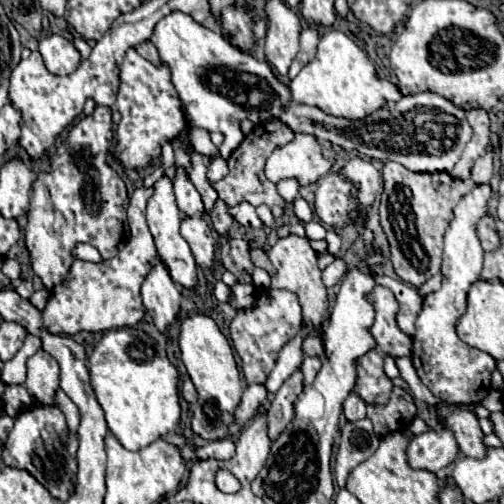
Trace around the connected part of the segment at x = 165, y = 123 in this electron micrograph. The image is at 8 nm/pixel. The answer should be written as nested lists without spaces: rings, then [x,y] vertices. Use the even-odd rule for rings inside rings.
[[[133,48],[127,50],[121,64],[117,102],[111,109],[121,112],[121,122],[117,124],[115,152],[127,168],[143,168],[151,162],[157,162],[161,156],[161,146],[177,138],[187,128],[181,102],[171,84],[171,74],[167,66],[153,66]]]

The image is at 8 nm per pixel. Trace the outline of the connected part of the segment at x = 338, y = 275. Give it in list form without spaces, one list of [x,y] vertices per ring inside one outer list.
[[[335,258],[335,260],[333,260],[333,264],[329,264],[329,266],[323,270],[323,282],[325,282],[325,286],[327,286],[327,288],[331,288],[331,286],[339,284],[345,272],[347,272],[345,262],[343,262],[343,260],[339,260],[339,258]]]

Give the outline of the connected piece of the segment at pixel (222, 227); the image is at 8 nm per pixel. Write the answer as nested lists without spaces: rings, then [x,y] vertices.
[[[215,200],[209,216],[211,216],[213,228],[215,228],[219,234],[227,234],[227,230],[229,230],[231,224],[233,224],[233,216],[229,214],[229,206],[227,206],[223,200]]]

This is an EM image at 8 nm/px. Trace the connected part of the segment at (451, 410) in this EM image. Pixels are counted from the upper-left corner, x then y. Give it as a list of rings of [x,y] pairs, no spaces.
[[[439,402],[439,404],[429,404],[429,410],[437,416],[437,420],[449,432],[453,432],[453,436],[459,444],[459,450],[465,456],[483,458],[483,454],[485,454],[483,432],[479,428],[477,416],[469,408],[449,404],[449,402]]]

